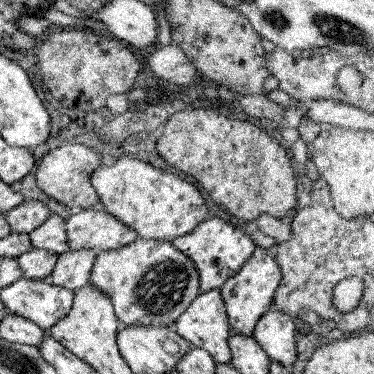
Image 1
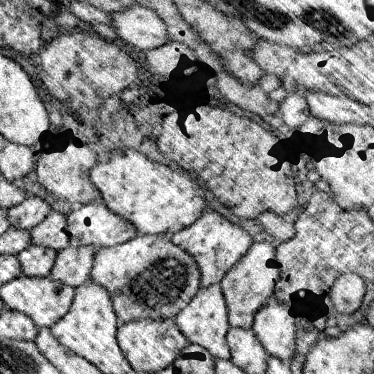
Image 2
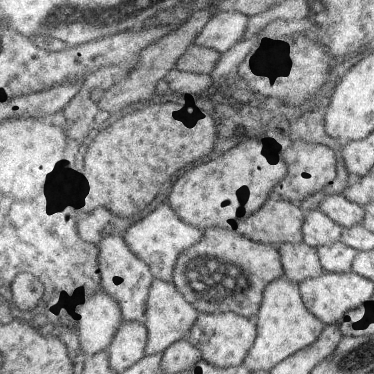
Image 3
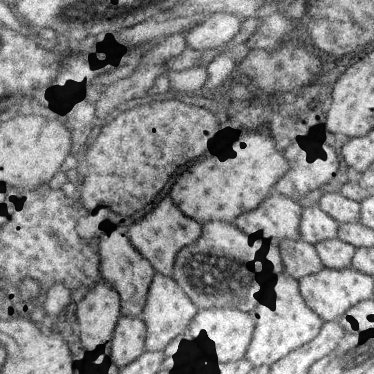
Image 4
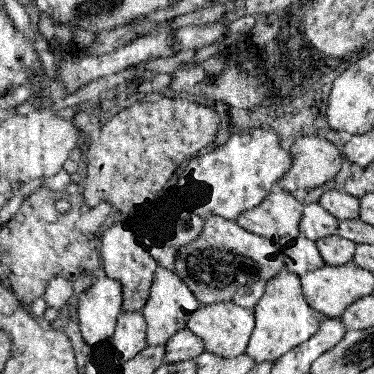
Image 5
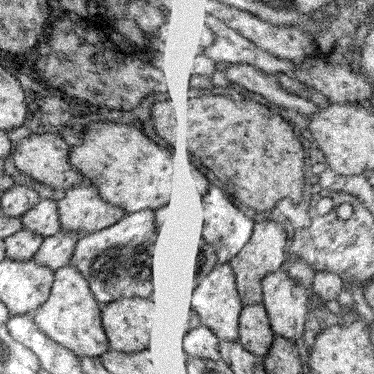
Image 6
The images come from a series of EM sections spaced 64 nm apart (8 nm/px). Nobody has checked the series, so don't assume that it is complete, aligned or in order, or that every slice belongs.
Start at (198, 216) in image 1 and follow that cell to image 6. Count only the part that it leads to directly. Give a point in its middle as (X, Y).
(134, 174)

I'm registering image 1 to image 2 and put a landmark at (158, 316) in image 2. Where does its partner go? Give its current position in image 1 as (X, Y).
(158, 316)

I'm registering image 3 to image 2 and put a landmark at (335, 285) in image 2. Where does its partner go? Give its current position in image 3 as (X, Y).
(38, 285)

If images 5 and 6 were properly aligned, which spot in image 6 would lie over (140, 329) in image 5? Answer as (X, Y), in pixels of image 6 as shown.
(246, 329)

